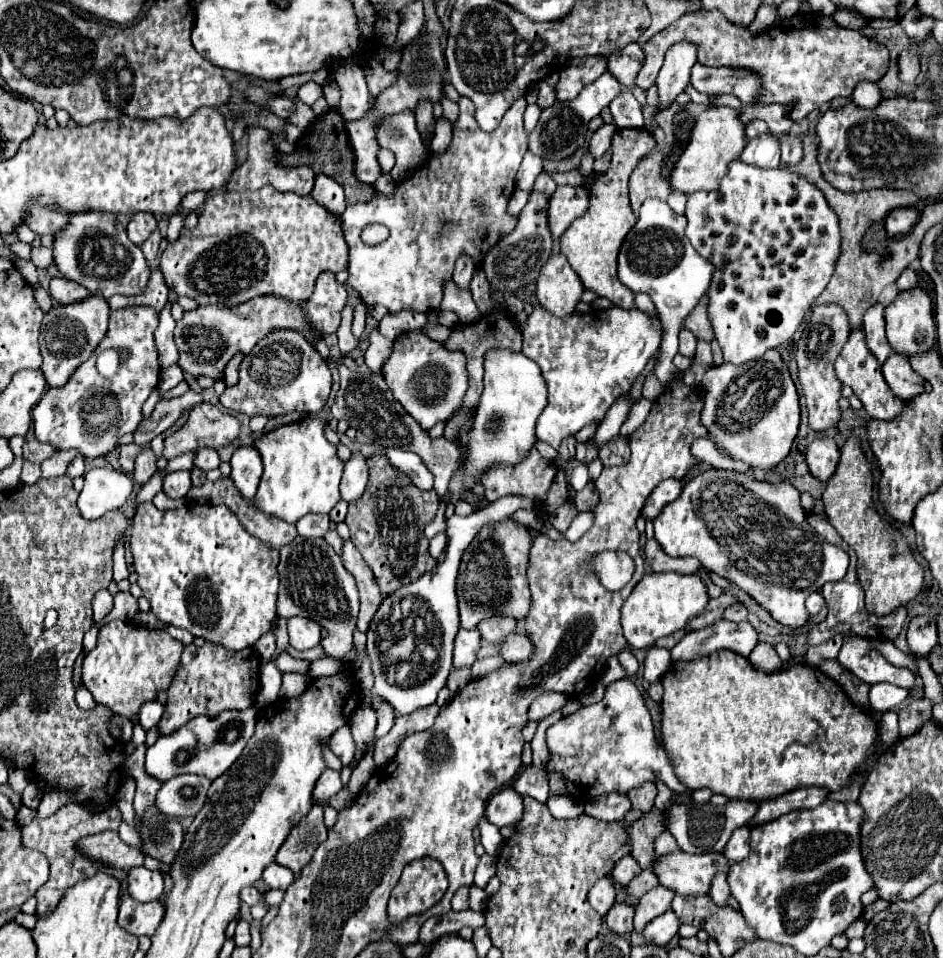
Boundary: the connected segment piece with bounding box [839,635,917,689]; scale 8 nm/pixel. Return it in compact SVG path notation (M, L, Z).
M847 635L847 643L839 651L839 663L867 685L891 683L903 689L911 689L917 679L913 671L889 663L881 653L869 647L867 639L857 635Z

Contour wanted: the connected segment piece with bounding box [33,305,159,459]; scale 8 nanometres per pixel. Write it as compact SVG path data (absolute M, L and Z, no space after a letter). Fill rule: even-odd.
M125 307L111 311L109 329L97 351L81 363L69 381L59 389L49 389L33 409L33 433L41 443L51 443L57 451L75 449L83 457L95 459L103 455L101 441L97 437L103 431L113 433L113 449L119 439L133 433L141 423L141 407L159 385L159 353L155 347L155 331L159 327L159 313L153 307ZM107 347L127 347L131 357L109 379L95 369L97 355Z

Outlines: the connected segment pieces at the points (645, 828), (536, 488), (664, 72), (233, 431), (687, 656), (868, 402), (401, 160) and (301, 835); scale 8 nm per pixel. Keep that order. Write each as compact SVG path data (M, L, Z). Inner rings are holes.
M653 809L651 813L643 815L641 821L635 821L631 827L631 855L637 859L637 863L643 869L653 869L655 861L657 861L657 853L655 853L655 837L661 835L665 829L665 811L661 809Z
M537 449L515 467L491 467L481 483L485 487L485 497L489 503L505 497L519 495L533 503L545 503L551 483L557 475L557 467L553 461L547 461L539 455Z
M679 41L667 51L665 63L657 77L659 107L669 107L675 97L689 85L691 69L697 63L697 53L699 45L695 45L693 41Z
M203 403L191 409L187 423L165 439L165 459L173 459L187 451L201 447L221 449L239 439L241 423L237 417L219 411L217 407Z
M723 619L703 631L689 631L671 649L671 661L695 661L721 649L729 649L747 657L755 645L757 631L747 621L731 623Z
M861 329L851 331L849 341L845 343L843 351L839 353L839 357L835 361L835 373L837 373L837 379L843 385L849 385L853 389L853 393L861 399L865 411L871 417L875 417L875 419L891 419L905 405L903 401L899 401L891 393L891 389L887 389L887 383L883 381L883 375L881 375L881 365L871 357L871 351L867 349L867 343L865 343L865 337L863 337L863 331Z
M413 109L401 111L397 115L387 115L377 129L377 141L397 157L393 167L395 181L407 177L429 157L429 151L421 147L421 135L417 131Z
M313 805L311 811L303 817L297 829L291 829L291 835L281 845L275 861L291 871L299 873L303 865L307 865L321 841L327 837L327 827L323 823L321 805Z

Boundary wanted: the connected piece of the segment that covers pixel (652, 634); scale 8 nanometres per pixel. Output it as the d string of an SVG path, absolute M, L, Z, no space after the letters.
M647 573L635 585L633 593L621 609L621 625L631 647L649 649L657 639L667 637L679 629L689 629L689 623L699 617L709 603L707 587L697 575L677 573Z

